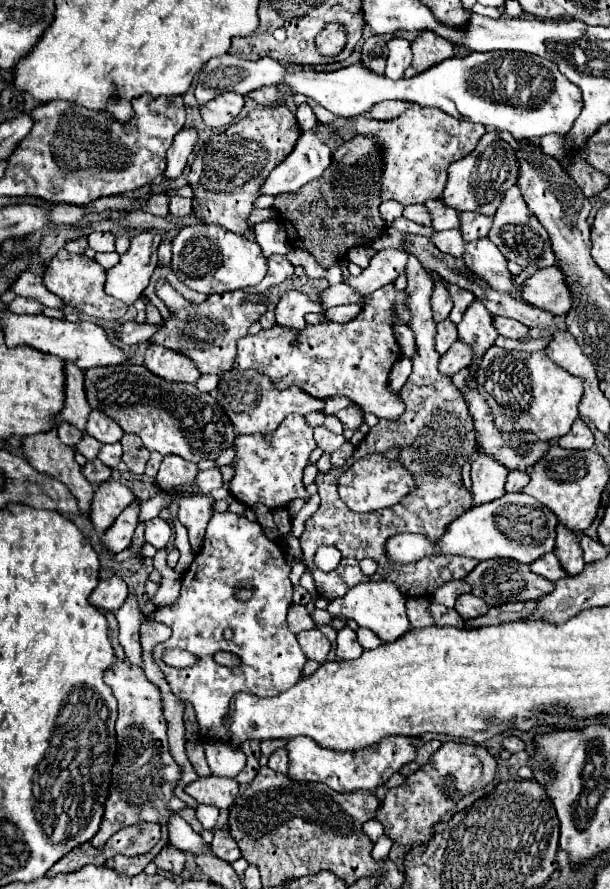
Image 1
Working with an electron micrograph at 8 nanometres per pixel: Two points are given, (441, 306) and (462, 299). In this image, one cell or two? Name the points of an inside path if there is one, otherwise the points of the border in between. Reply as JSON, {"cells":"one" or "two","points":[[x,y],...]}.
{"cells":"two","points":[[441,281],[445,284],[445,287],[447,288],[453,300],[453,308],[451,314],[449,315],[449,318]]}

